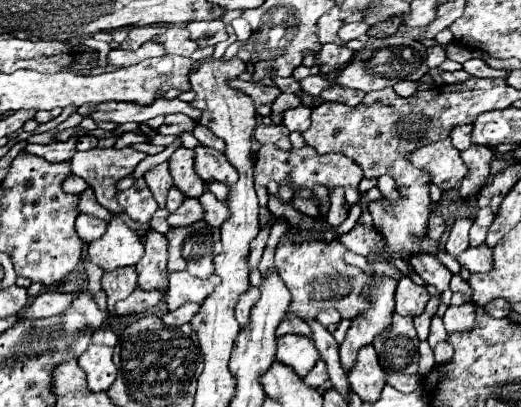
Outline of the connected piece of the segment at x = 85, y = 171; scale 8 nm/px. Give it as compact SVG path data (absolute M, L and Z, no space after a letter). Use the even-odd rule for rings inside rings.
M133 147L77 151L71 159L71 171L77 177L83 177L95 189L97 201L105 209L111 213L123 213L115 201L115 183L127 177L129 171L145 157L147 153L141 153Z

